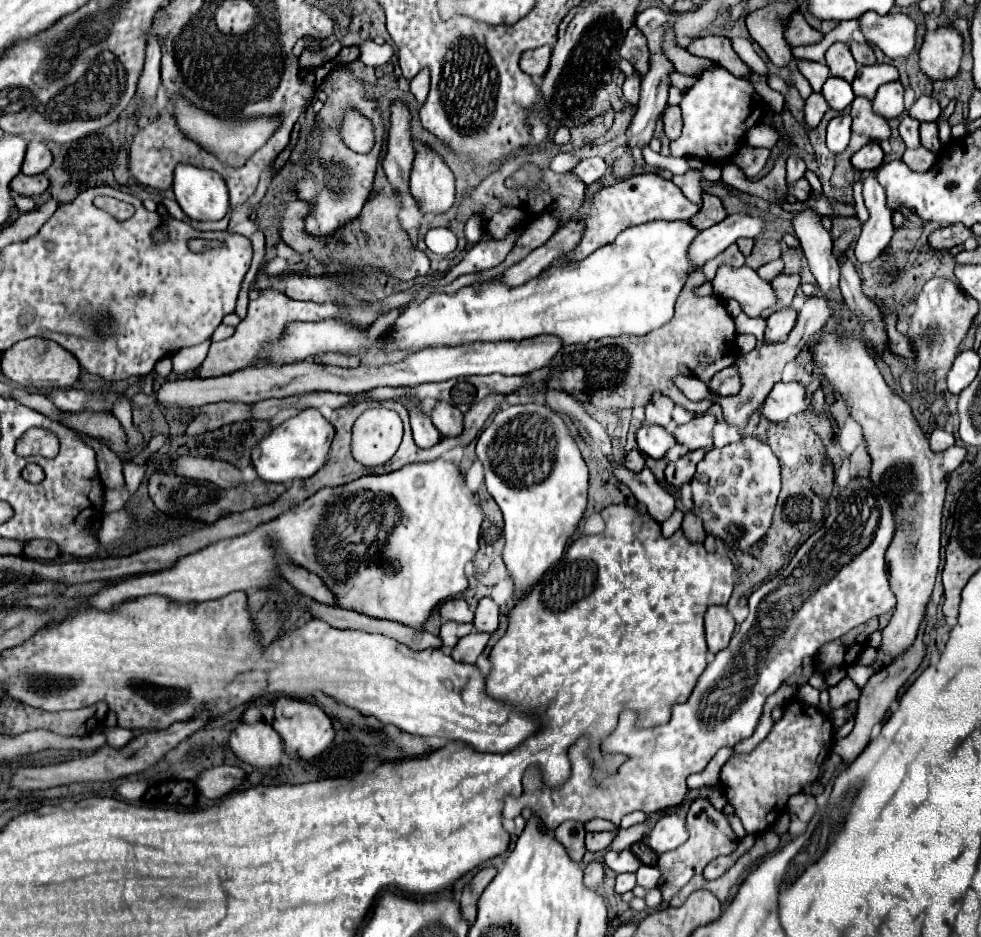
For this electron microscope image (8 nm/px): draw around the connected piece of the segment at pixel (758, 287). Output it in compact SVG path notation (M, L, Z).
M720 266L716 272L716 278L712 280L714 294L726 298L734 298L740 302L742 310L748 316L762 316L766 308L772 308L778 304L778 298L770 286L770 282L762 280L756 270L742 266L742 268L730 268Z

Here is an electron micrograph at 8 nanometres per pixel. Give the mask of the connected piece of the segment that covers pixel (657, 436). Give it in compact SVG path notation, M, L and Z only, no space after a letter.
M642 426L636 432L636 442L638 442L638 450L650 458L662 458L666 454L666 450L676 442L672 434L668 434L664 428L660 426Z

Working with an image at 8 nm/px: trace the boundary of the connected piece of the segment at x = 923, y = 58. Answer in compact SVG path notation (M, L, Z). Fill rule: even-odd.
M954 26L926 32L920 48L920 70L932 80L952 78L960 70L964 38Z

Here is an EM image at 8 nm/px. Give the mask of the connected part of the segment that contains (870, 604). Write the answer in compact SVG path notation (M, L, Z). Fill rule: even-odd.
M852 478L846 490L830 502L830 512L822 528L796 550L788 566L782 568L776 578L768 578L752 592L748 598L748 618L734 632L730 646L718 652L714 662L702 672L688 702L672 706L670 722L640 728L636 726L640 716L634 710L624 710L616 730L600 740L602 754L626 756L614 774L604 776L604 780L594 778L598 762L588 756L590 738L582 736L568 750L572 774L558 786L558 794L554 796L554 790L544 786L540 766L530 766L522 778L522 796L506 796L502 816L514 820L524 808L530 808L544 820L548 830L556 830L566 820L588 822L592 818L604 818L620 826L622 816L634 810L652 814L678 806L688 792L686 776L704 770L720 748L734 748L738 742L752 736L766 698L788 682L802 666L804 658L814 656L824 644L844 636L852 628L896 608L884 560L894 532L896 522L892 506L882 496L882 490L876 488L870 478ZM716 688L720 688L724 696L728 692L728 698L744 700L706 702L710 694L714 696Z

